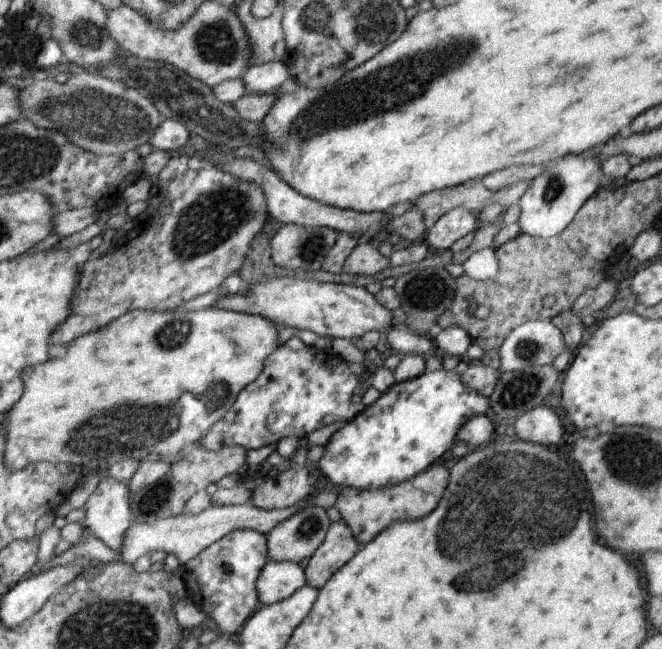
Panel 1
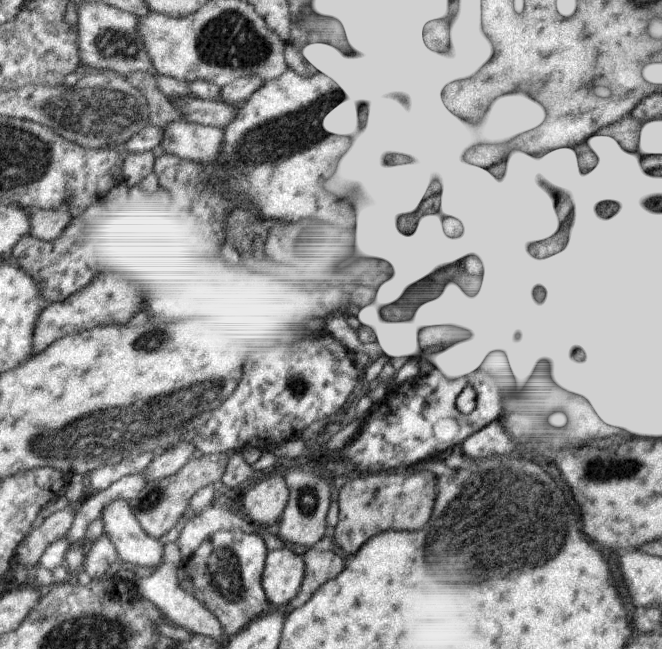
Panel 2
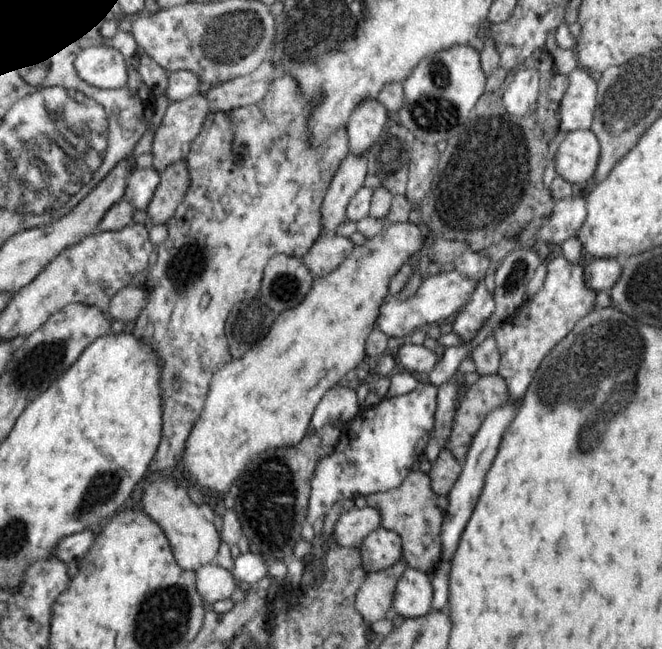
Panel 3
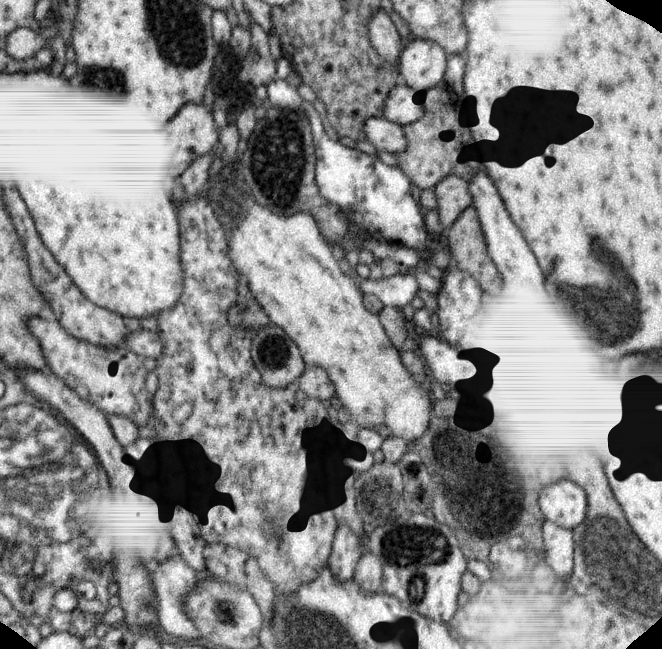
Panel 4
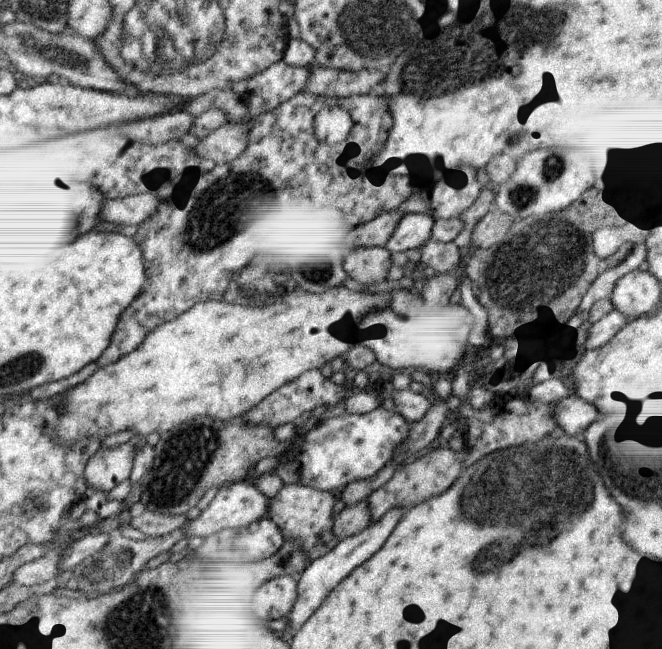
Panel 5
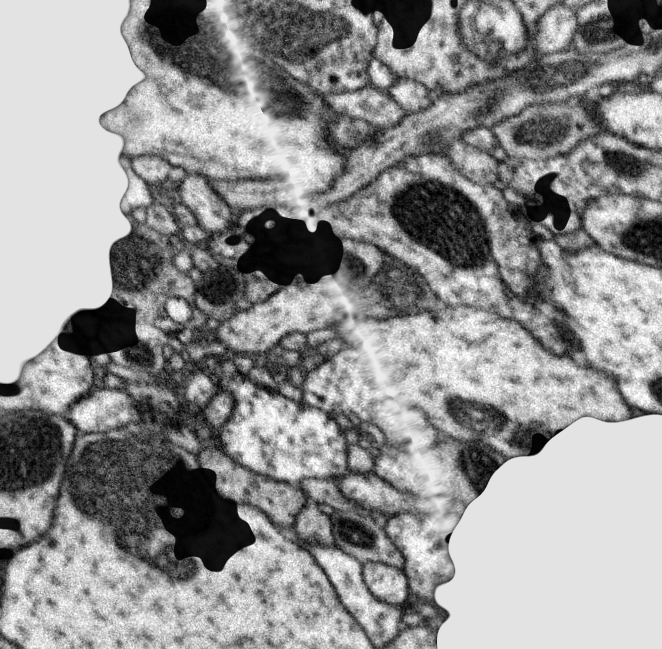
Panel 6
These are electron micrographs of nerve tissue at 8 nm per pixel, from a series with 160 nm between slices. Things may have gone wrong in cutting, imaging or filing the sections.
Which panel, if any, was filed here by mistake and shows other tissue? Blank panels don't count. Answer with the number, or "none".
none

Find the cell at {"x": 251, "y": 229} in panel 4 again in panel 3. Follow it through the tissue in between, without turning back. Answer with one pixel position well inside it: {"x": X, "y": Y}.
{"x": 268, "y": 398}

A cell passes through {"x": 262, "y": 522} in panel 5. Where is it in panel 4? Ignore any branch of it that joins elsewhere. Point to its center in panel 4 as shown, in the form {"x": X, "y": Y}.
{"x": 404, "y": 105}

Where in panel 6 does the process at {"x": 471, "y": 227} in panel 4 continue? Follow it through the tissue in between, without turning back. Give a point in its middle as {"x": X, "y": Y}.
{"x": 279, "y": 502}

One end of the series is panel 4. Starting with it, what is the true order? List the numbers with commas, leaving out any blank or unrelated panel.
4, 3, 5, 6, 1, 2

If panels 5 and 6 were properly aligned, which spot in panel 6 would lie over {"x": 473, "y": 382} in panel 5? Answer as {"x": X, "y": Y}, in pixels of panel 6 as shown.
{"x": 185, "y": 374}

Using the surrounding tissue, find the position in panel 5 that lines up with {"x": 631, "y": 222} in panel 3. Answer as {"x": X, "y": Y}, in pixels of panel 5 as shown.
{"x": 644, "y": 378}

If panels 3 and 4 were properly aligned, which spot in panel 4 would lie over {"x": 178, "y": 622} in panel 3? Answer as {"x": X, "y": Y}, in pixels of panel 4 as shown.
{"x": 193, "y": 19}

